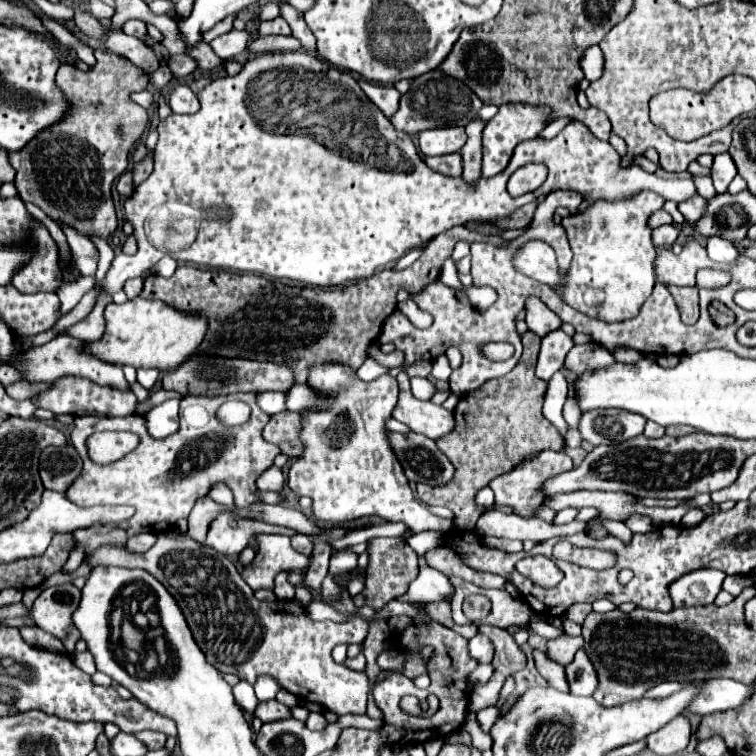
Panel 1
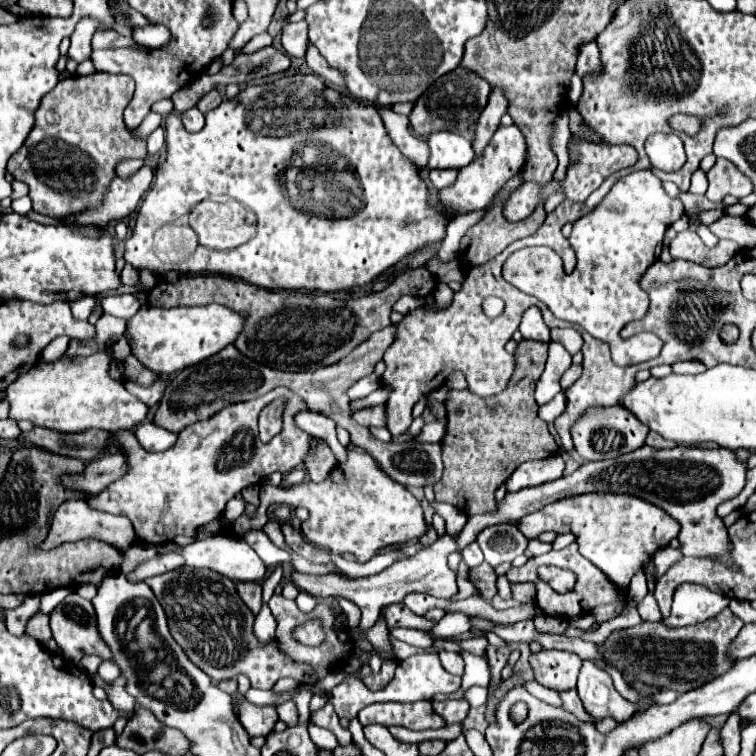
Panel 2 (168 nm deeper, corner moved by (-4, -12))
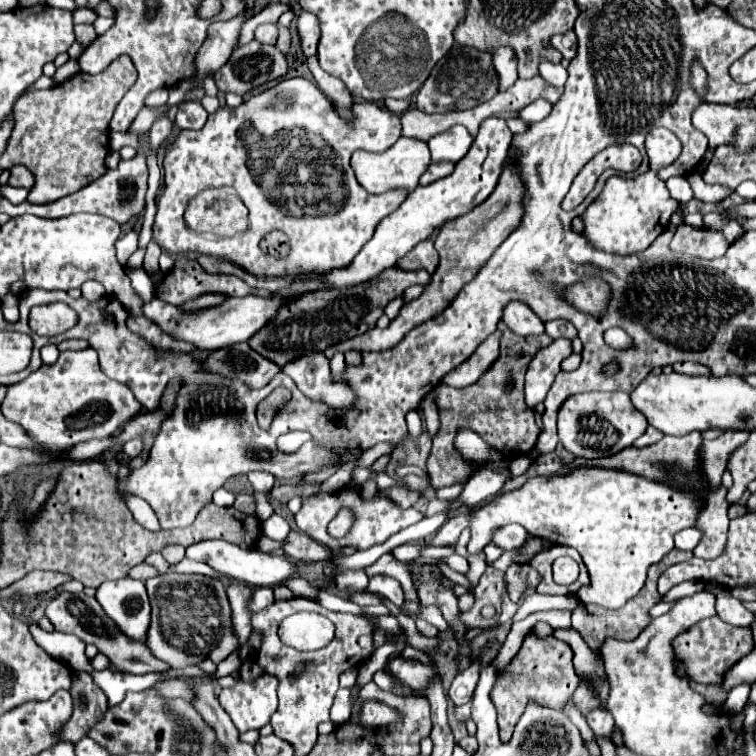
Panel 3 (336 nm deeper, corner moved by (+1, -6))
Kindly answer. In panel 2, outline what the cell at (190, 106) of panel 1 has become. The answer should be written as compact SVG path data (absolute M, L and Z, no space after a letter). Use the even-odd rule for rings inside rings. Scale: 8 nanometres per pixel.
M191 108L191 110L183 112L181 116L183 116L183 124L185 124L187 132L199 132L205 126L205 118L199 112L199 108Z

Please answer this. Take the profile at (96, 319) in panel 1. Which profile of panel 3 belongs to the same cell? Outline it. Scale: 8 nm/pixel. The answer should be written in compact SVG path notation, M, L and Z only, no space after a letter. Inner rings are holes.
M130 230L128 234L124 234L122 238L118 238L116 242L116 254L118 254L118 262L124 266L128 262L128 258L138 250L138 232Z

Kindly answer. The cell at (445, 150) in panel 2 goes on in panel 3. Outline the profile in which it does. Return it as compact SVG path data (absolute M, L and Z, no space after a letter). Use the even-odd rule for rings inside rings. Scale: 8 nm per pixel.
M454 126L454 128L446 130L444 134L438 134L438 136L430 138L428 146L430 146L430 152L432 152L434 160L458 162L470 150L472 140L474 138L468 134L468 130L464 126Z

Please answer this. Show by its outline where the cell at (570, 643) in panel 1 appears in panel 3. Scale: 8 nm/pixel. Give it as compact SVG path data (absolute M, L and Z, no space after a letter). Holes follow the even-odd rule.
M530 632L524 638L518 654L510 660L510 664L504 670L498 670L498 682L494 682L494 688L490 692L490 698L498 712L502 742L510 742L518 718L522 716L522 710L526 710L526 702L534 700L540 706L562 710L566 702L572 698L576 686L578 686L578 674L572 664L572 648L554 636L538 638L536 634Z

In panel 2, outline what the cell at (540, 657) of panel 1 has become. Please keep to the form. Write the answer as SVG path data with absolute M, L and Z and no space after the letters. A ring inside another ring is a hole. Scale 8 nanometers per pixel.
M577 690L557 692L557 694L559 694L559 698L563 700L563 708L565 708L567 712L575 714L579 720L593 720L593 718L591 718L591 716L585 712L585 708L583 708L583 704L581 704L579 696L577 696Z

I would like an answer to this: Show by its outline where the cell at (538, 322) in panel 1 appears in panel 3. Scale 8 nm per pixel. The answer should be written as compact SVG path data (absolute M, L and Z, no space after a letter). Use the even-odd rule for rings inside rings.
M508 302L502 310L502 322L508 330L522 336L538 336L544 332L542 320L524 302Z

